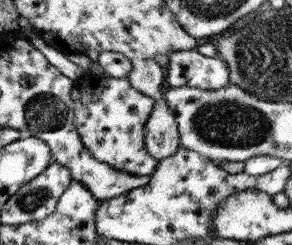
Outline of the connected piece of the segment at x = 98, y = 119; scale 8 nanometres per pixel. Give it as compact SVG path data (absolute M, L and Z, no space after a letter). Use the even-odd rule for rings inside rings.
M84 74L73 82L70 92L74 112L73 124L88 153L115 170L132 175L149 176L158 165L144 145L144 126L155 99L131 88L127 78L94 77Z

